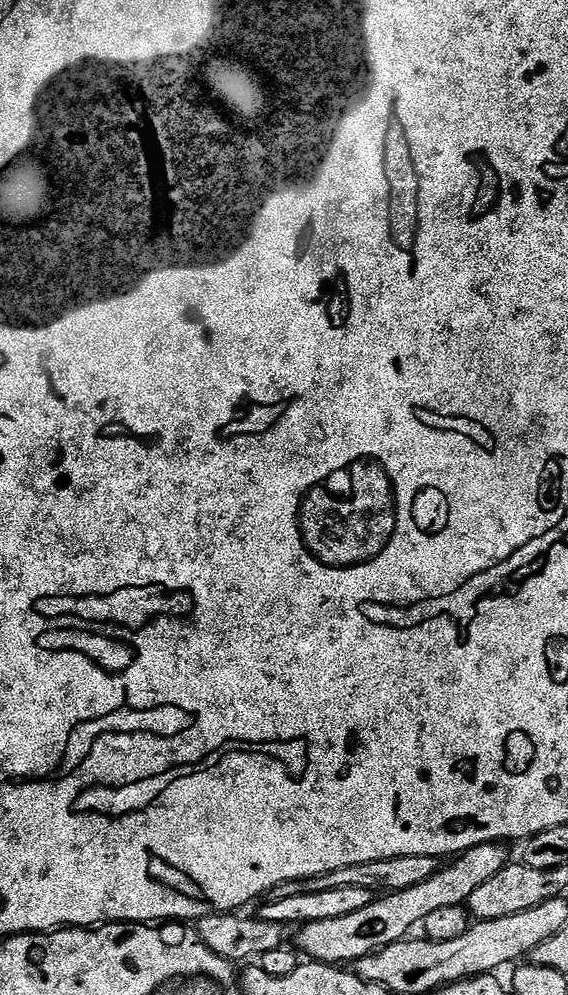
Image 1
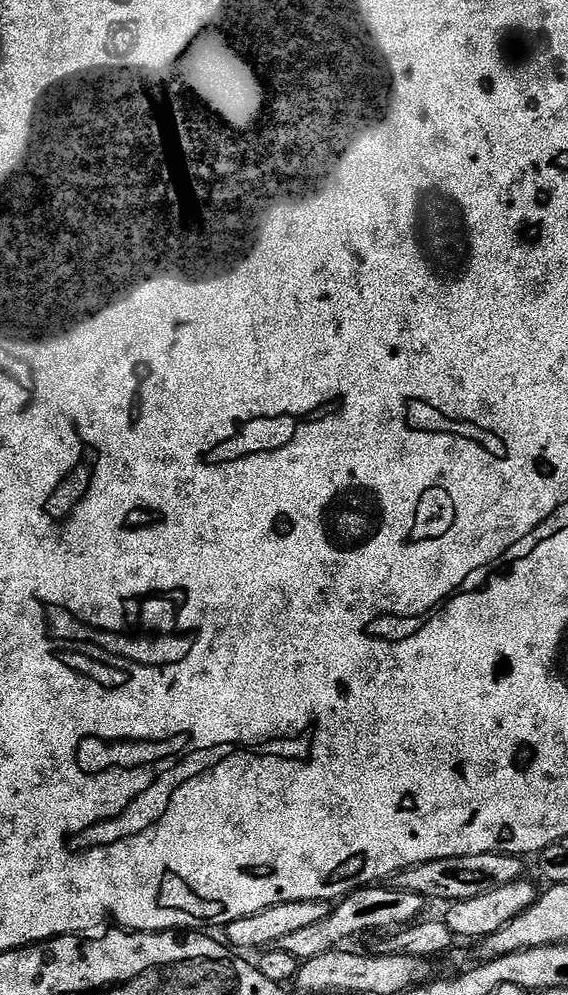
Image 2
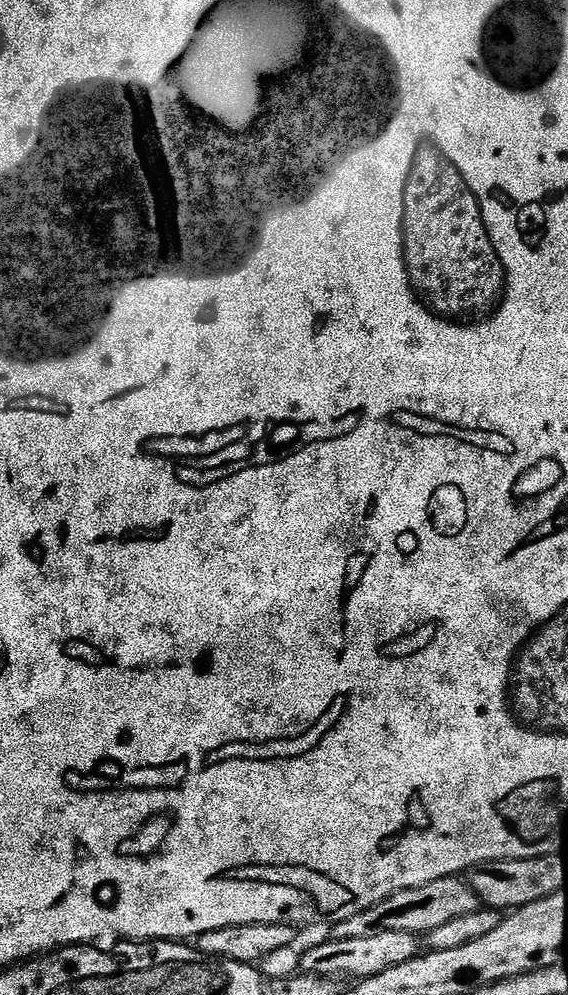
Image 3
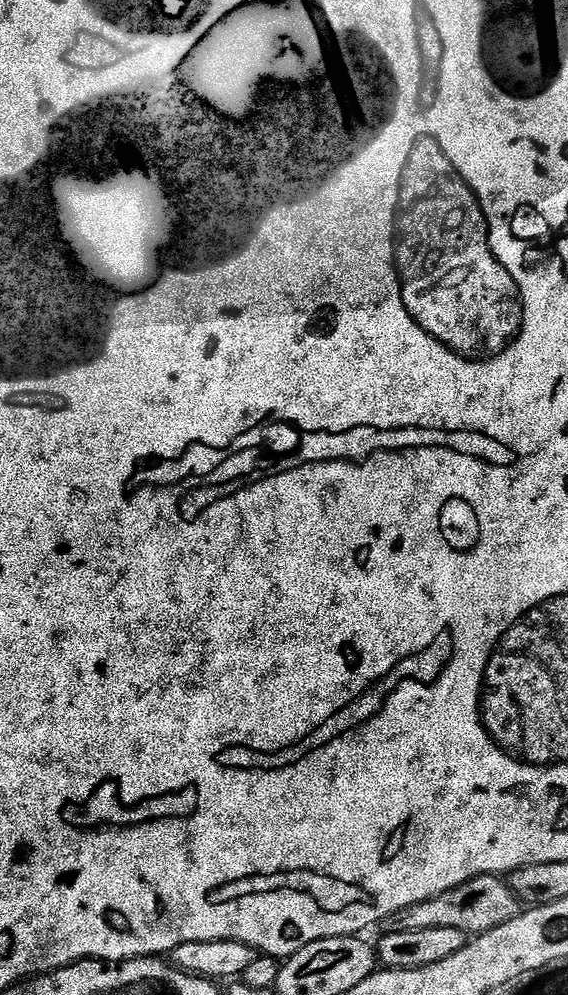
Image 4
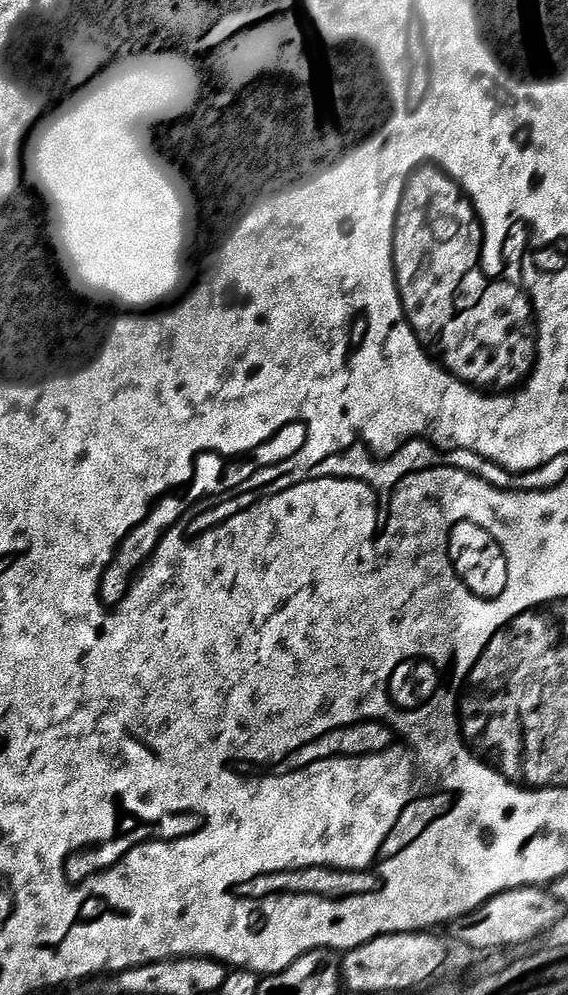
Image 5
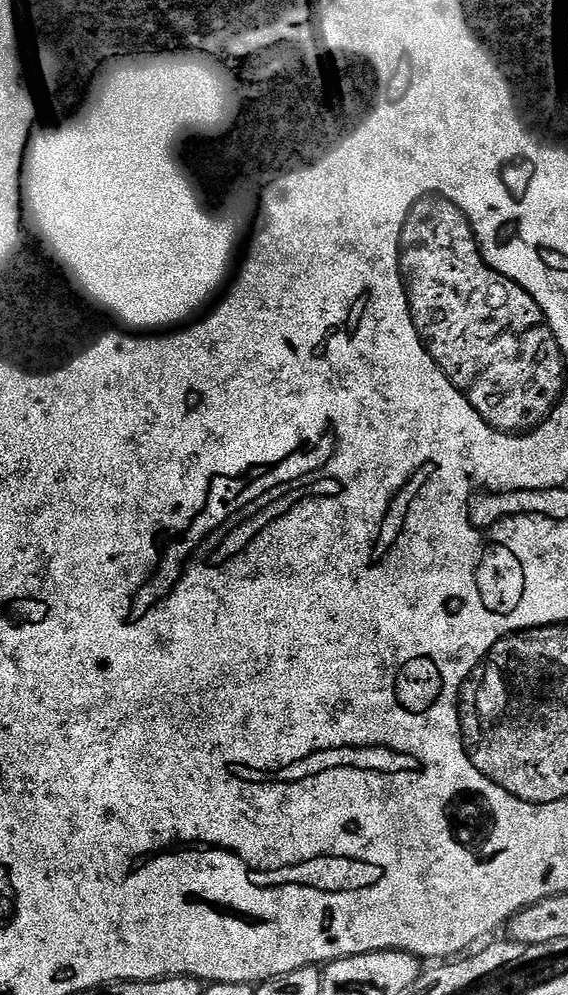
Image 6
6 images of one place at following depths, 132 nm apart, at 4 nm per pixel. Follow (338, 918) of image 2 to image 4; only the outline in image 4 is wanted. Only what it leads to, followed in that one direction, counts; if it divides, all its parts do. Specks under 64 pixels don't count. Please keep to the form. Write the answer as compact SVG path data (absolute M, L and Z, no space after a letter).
M475 876L454 890L446 890L446 894L438 894L426 902L415 903L406 910L388 916L382 928L385 933L401 933L403 930L434 930L438 926L450 926L469 934L479 934L502 926L502 922L510 922L510 918L520 915L521 911L522 905L512 893L507 879L500 876Z

